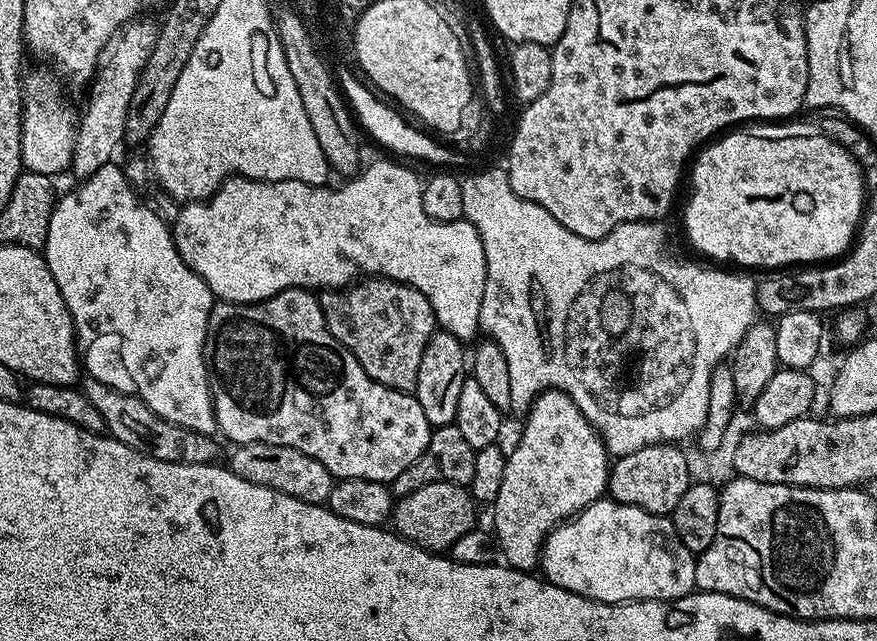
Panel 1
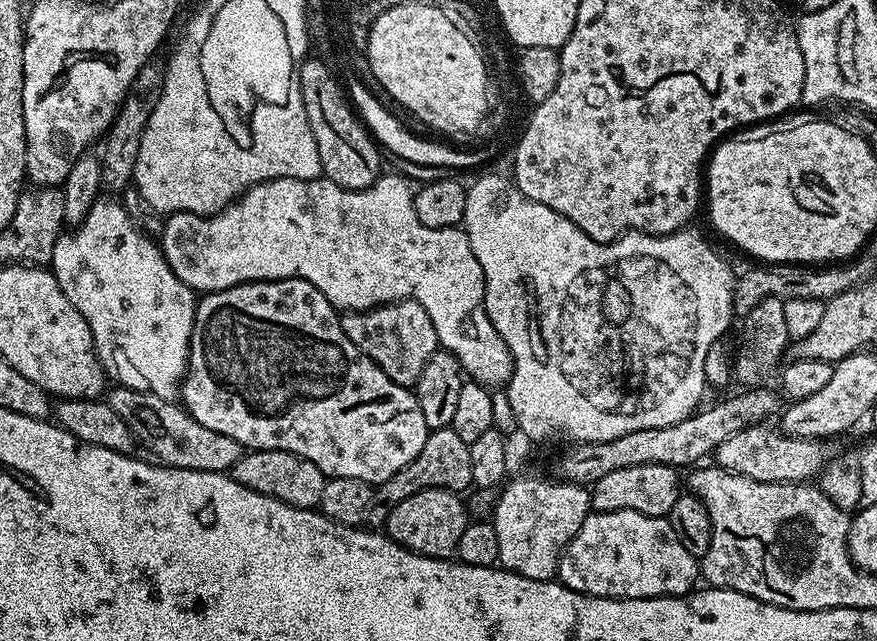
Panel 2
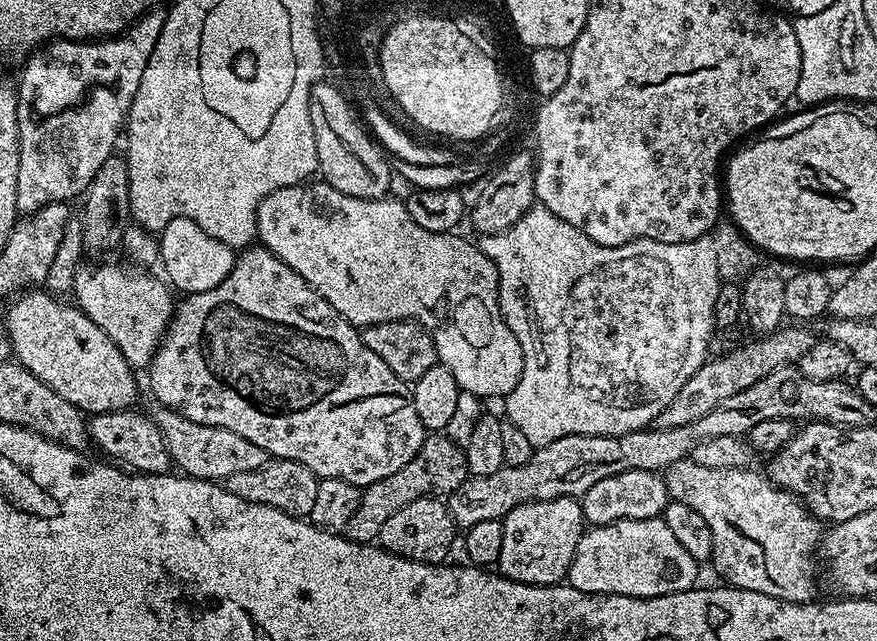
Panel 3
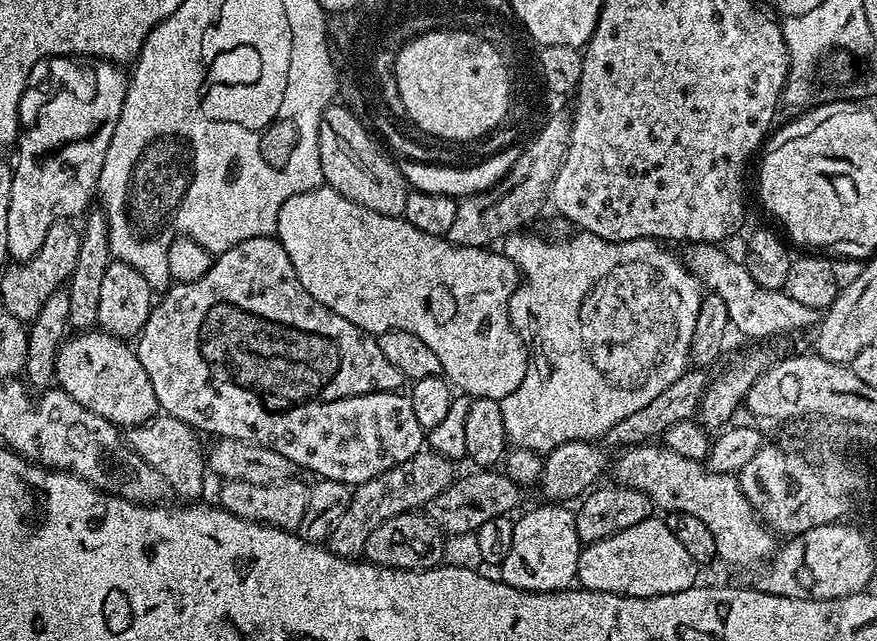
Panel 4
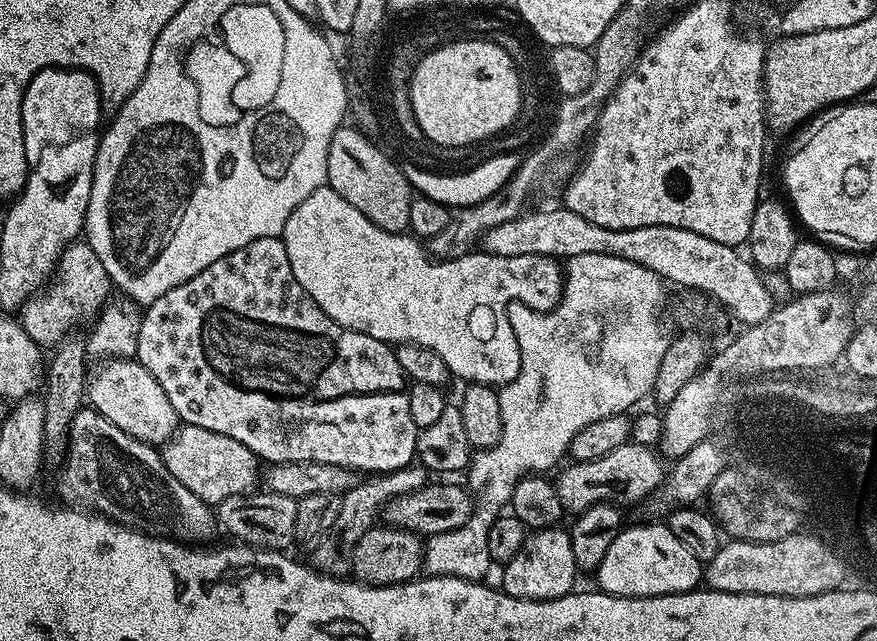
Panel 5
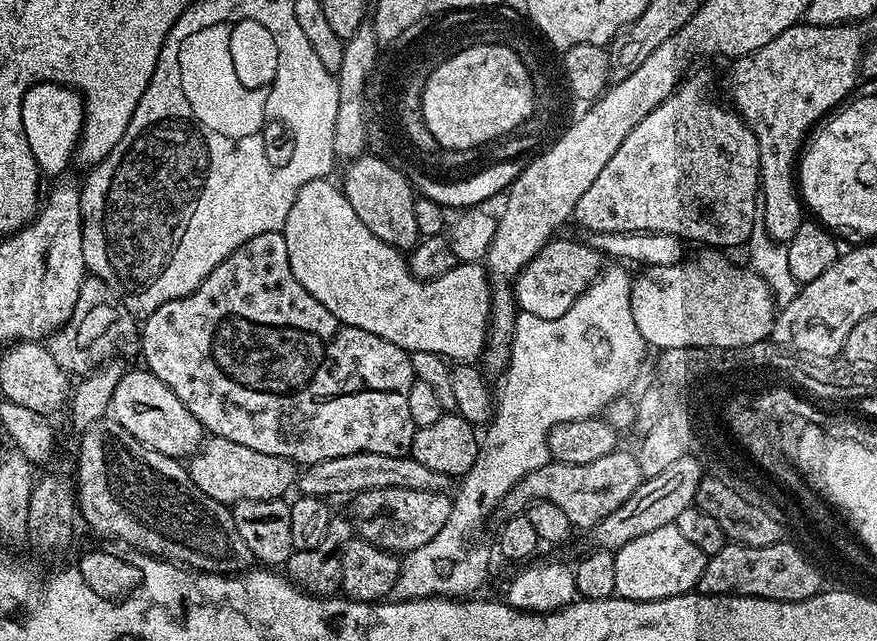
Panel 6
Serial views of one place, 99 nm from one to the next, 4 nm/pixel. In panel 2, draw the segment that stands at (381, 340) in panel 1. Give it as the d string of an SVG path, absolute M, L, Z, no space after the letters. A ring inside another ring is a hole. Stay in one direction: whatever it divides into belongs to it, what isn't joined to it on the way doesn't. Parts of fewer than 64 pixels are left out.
M396 300L393 304L381 304L378 308L367 308L364 312L346 312L340 316L340 325L346 338L350 338L350 342L354 342L354 346L366 354L366 358L375 362L386 378L403 388L415 389L418 378L422 378L422 370L426 370L426 362L430 362L430 358L438 351L434 322L430 322L430 314L426 314L416 300Z

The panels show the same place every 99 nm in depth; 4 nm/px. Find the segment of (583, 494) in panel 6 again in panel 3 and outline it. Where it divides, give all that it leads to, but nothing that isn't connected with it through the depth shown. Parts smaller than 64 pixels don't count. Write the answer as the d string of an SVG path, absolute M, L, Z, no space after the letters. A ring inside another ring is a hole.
M691 458L674 462L663 473L664 481L668 487L668 494L671 502L682 502L682 506L690 506L690 510L698 510L702 518L706 518L706 526L710 526L710 534L714 534L714 550L710 561L711 567L716 567L716 572L721 576L725 585L742 590L754 590L758 594L770 594L770 598L785 600L791 604L806 604L813 599L816 592L816 560L812 555L817 555L822 544L822 522L808 509L798 497L792 495L786 488L779 488L772 483L767 475L750 472L747 467L715 469L713 467L700 466L698 462Z

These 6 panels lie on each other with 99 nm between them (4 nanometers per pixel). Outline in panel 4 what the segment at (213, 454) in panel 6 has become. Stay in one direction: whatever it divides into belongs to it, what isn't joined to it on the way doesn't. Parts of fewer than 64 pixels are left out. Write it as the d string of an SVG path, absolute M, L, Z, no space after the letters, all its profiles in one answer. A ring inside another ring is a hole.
M157 414L137 428L127 429L128 445L135 450L143 460L150 462L162 478L166 478L169 489L176 492L188 502L201 499L204 492L204 476L206 477L206 448L200 445L201 437L196 429L186 422L167 414Z

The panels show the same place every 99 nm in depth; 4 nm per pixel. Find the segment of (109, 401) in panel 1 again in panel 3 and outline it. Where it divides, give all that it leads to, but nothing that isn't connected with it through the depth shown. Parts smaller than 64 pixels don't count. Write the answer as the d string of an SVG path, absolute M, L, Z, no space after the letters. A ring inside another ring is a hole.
M163 406L155 410L157 412L153 411L151 418L162 434L168 459L175 467L177 464L180 467L177 469L185 476L193 476L196 480L226 482L230 474L258 470L270 459L268 453L262 450L262 446L242 438L242 434L234 434L234 430L222 430L218 426L190 422L190 418Z

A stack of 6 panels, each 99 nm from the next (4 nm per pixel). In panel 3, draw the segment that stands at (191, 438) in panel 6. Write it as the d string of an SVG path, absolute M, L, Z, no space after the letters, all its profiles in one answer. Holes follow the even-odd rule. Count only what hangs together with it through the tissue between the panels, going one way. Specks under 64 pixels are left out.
M28 290L17 295L8 308L6 323L8 341L12 343L12 356L15 363L21 364L38 382L46 382L54 394L62 394L66 402L70 402L85 414L98 412L123 412L131 409L136 400L136 376L133 365L126 362L122 350L110 342L110 338L94 322L90 322L87 314L79 307L57 298L47 290Z

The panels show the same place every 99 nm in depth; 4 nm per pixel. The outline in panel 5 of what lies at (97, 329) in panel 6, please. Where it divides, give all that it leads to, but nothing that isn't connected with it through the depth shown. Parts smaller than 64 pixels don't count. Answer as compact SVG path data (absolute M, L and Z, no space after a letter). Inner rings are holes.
M77 238L64 248L48 283L18 309L18 319L34 343L56 346L65 335L80 326L76 324L83 320L95 321L113 292L114 285L106 274L106 266L102 266L87 239Z

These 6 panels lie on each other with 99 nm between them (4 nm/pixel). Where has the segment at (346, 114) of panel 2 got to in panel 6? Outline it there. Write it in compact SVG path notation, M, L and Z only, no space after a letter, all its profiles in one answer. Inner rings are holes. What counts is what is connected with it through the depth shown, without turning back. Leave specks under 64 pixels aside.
M361 154L347 165L342 191L354 206L354 214L382 242L401 250L410 250L420 241L418 225L414 219L414 202L417 193L405 173L399 172L389 162L373 154Z

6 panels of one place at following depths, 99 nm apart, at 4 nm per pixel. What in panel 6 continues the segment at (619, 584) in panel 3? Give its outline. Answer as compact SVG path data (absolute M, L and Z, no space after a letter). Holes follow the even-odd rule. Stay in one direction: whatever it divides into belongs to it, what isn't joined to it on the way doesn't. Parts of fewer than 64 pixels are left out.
M667 524L651 534L642 534L642 538L634 538L634 542L626 542L626 546L615 549L614 562L615 595L624 600L661 600L671 596L682 596L697 587L702 578L704 561L706 559L698 546L692 545L677 529L675 524Z

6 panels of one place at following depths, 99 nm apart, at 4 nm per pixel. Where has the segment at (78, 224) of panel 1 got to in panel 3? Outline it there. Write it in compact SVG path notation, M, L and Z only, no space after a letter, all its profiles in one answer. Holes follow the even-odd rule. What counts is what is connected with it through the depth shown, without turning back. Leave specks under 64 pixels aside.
M100 264L97 268L81 267L76 273L74 297L76 296L77 301L75 300L75 303L80 311L88 315L90 322L94 322L94 326L98 326L104 331L110 338L110 342L114 342L114 346L118 346L118 350L122 350L128 364L148 366L151 365L152 356L160 347L164 333L168 330L168 324L172 321L173 293L163 279L155 280L151 276L151 271L137 270L132 266L125 267L123 268L120 264Z

